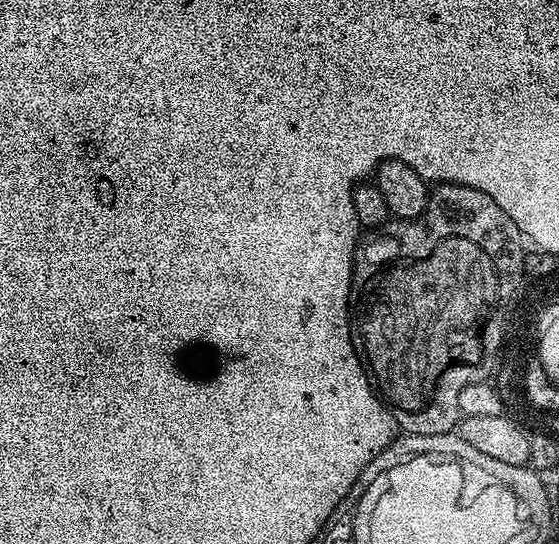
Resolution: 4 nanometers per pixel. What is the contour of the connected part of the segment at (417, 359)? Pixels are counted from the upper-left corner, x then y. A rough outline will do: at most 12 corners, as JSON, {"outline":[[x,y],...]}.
{"outline":[[439,184],[365,242],[352,330],[403,434],[449,433],[489,382],[522,232]]}

